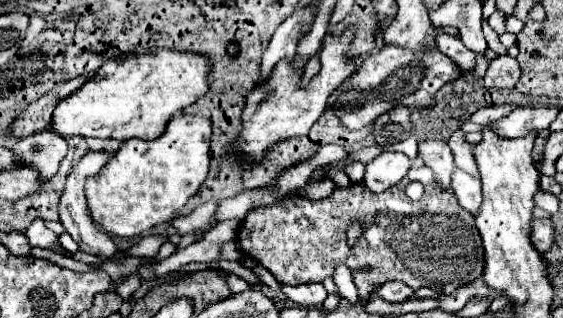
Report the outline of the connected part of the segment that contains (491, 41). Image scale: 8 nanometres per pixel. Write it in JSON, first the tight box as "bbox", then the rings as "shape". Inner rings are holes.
{"bbox":[483,20,507,54],"shape":[[[483,20],[483,34],[485,34],[485,38],[487,38],[487,44],[489,44],[489,48],[495,52],[495,54],[507,54],[507,48],[499,42],[499,36],[489,28],[489,24],[487,24],[487,20]]]}

